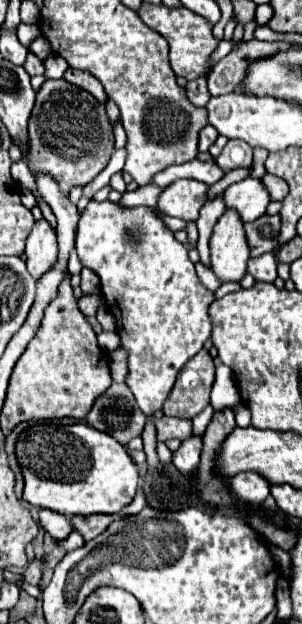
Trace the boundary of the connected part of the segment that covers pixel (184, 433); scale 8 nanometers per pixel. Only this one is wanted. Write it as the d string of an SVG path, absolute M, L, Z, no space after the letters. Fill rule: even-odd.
M162 416L160 420L156 420L156 438L158 438L158 442L166 442L170 438L186 440L190 436L192 436L192 422L190 420L170 418L170 416Z

